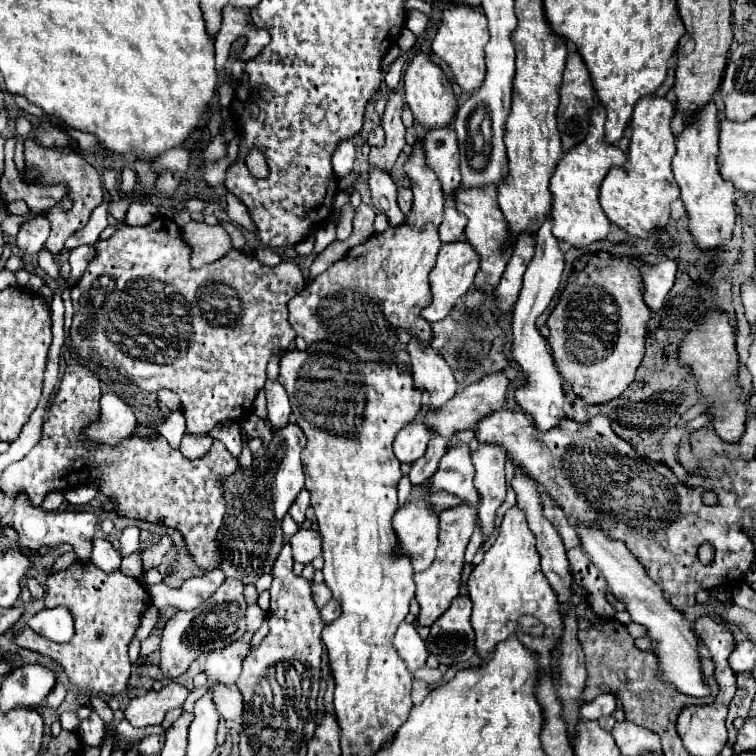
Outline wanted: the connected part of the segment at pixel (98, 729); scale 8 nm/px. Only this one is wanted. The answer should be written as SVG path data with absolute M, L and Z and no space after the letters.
M92 713L88 719L80 723L78 737L88 747L98 747L104 739L104 721L98 717L98 713Z

